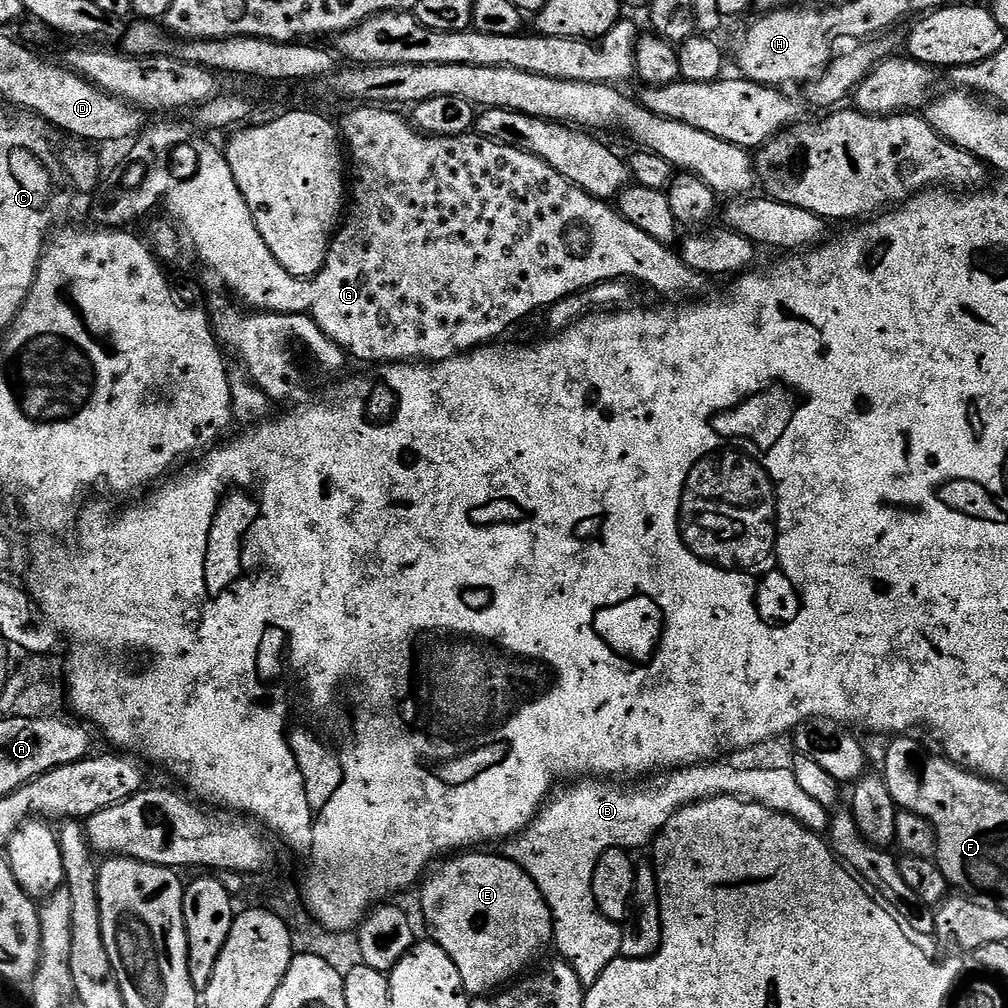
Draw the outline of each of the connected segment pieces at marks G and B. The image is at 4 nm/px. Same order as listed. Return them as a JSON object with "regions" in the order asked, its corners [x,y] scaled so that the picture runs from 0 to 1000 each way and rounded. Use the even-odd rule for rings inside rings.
{"regions":[[[[353,105],[353,106],[350,106],[350,107],[353,107],[353,108],[351,108],[351,109],[350,109],[350,111],[345,111],[345,112],[343,112],[343,113],[342,113],[342,115],[341,115],[341,120],[339,120],[339,121],[338,121],[338,120],[336,120],[336,123],[335,123],[335,130],[336,130],[336,132],[337,132],[337,134],[338,134],[338,136],[339,136],[339,143],[340,143],[340,146],[341,146],[341,147],[342,147],[342,148],[343,148],[343,159],[344,159],[344,162],[345,162],[345,163],[346,163],[346,164],[347,164],[347,182],[346,182],[346,183],[345,183],[345,184],[344,184],[344,187],[343,187],[343,190],[344,190],[344,193],[345,193],[345,194],[346,194],[346,195],[347,195],[347,197],[346,197],[346,198],[345,198],[345,199],[344,199],[344,202],[343,202],[343,209],[342,209],[342,210],[341,210],[341,211],[340,211],[340,214],[339,214],[339,217],[338,217],[338,219],[337,219],[337,221],[336,221],[336,223],[335,223],[335,225],[334,225],[334,227],[333,227],[333,229],[332,229],[332,230],[330,230],[330,231],[329,231],[329,233],[328,233],[328,235],[327,235],[327,237],[326,237],[326,240],[325,240],[325,251],[324,251],[324,252],[323,252],[323,254],[322,254],[322,256],[321,256],[321,263],[320,263],[320,264],[319,264],[319,266],[318,266],[318,267],[317,267],[317,268],[315,268],[315,272],[314,272],[314,273],[313,273],[313,274],[311,274],[311,275],[309,275],[309,278],[308,278],[308,281],[309,281],[309,284],[310,284],[310,305],[309,305],[309,307],[308,307],[308,313],[309,313],[309,315],[310,315],[310,317],[311,317],[311,318],[312,318],[312,319],[313,319],[313,321],[314,321],[314,322],[315,322],[315,324],[317,324],[317,325],[318,325],[318,326],[319,326],[319,328],[320,328],[320,329],[321,329],[321,330],[323,330],[323,331],[324,331],[324,332],[325,332],[325,334],[326,334],[326,335],[327,335],[327,336],[328,336],[328,337],[330,337],[330,339],[331,339],[331,340],[332,340],[332,341],[334,341],[334,343],[335,343],[335,344],[336,344],[336,345],[340,345],[340,346],[341,346],[341,348],[342,348],[342,350],[344,350],[344,352],[345,352],[345,353],[346,353],[346,354],[349,354],[349,353],[354,353],[354,355],[355,355],[355,356],[357,356],[357,357],[373,357],[373,358],[369,358],[369,359],[436,359],[436,358],[438,358],[438,357],[444,357],[444,356],[446,356],[446,355],[447,355],[447,353],[451,353],[451,352],[453,352],[453,351],[455,351],[455,350],[458,350],[458,349],[463,349],[463,348],[465,348],[465,347],[467,347],[467,346],[469,346],[469,345],[473,345],[473,344],[475,344],[475,343],[479,343],[479,342],[481,342],[481,341],[483,341],[483,340],[485,340],[485,339],[488,339],[488,338],[491,338],[491,337],[492,337],[492,336],[493,336],[493,335],[496,335],[496,334],[499,334],[499,333],[496,333],[496,332],[498,332],[498,331],[499,331],[499,329],[500,329],[500,328],[502,328],[502,327],[503,327],[503,325],[504,325],[504,324],[506,324],[506,323],[507,323],[507,321],[512,321],[512,320],[514,320],[514,319],[515,319],[515,317],[520,317],[520,316],[522,316],[522,315],[523,315],[523,313],[524,313],[524,313],[526,313],[526,312],[527,312],[527,310],[532,310],[532,309],[534,309],[534,308],[535,308],[535,306],[537,306],[537,308],[540,308],[540,307],[543,307],[543,306],[544,306],[544,305],[545,305],[545,304],[547,304],[547,303],[550,303],[550,302],[554,302],[554,301],[556,301],[556,299],[558,299],[558,298],[563,298],[563,297],[564,297],[564,296],[567,296],[567,295],[570,295],[570,294],[571,294],[571,293],[572,293],[572,292],[575,292],[575,289],[577,289],[577,288],[578,288],[578,286],[580,286],[580,288],[586,288],[586,287],[588,287],[588,286],[590,286],[590,285],[591,285],[591,283],[593,283],[593,282],[598,282],[598,281],[600,281],[600,280],[611,280],[611,279],[614,279],[614,278],[615,278],[615,277],[616,277],[616,276],[623,276],[623,275],[619,275],[619,274],[628,274],[628,276],[629,276],[629,277],[631,277],[631,278],[632,278],[632,280],[633,280],[633,281],[635,281],[635,282],[640,282],[640,284],[641,284],[641,285],[643,285],[643,286],[648,286],[648,288],[649,288],[649,289],[651,289],[651,290],[656,290],[656,292],[657,292],[657,293],[659,293],[659,294],[656,294],[656,295],[659,295],[659,296],[690,296],[690,295],[693,295],[693,294],[694,294],[694,293],[695,293],[695,291],[697,291],[697,290],[694,290],[694,289],[696,289],[696,288],[697,288],[697,286],[698,286],[698,282],[700,282],[700,275],[698,275],[698,274],[697,274],[697,273],[696,273],[696,271],[694,271],[694,270],[689,270],[689,269],[688,269],[688,268],[685,268],[685,264],[681,264],[681,260],[677,260],[677,259],[676,259],[676,258],[675,258],[675,252],[674,252],[674,249],[672,249],[672,247],[671,247],[671,246],[670,246],[670,245],[668,245],[668,246],[662,246],[662,244],[661,244],[661,243],[659,243],[659,242],[658,242],[658,240],[657,240],[657,239],[655,239],[655,238],[650,238],[650,236],[649,236],[649,235],[647,235],[647,234],[650,234],[650,233],[648,233],[648,231],[647,231],[647,230],[646,230],[646,229],[643,229],[643,228],[640,228],[640,227],[637,227],[637,226],[634,226],[634,225],[633,225],[633,224],[629,224],[629,223],[628,223],[628,222],[626,222],[626,220],[624,220],[624,218],[621,218],[621,217],[619,217],[619,215],[618,215],[618,214],[616,214],[616,213],[615,213],[615,211],[614,211],[614,209],[612,209],[612,207],[611,207],[611,206],[610,206],[610,205],[608,205],[608,203],[607,203],[607,202],[606,202],[606,201],[603,201],[603,200],[600,200],[600,199],[597,199],[597,198],[593,198],[593,197],[591,197],[591,195],[590,195],[590,194],[586,194],[586,192],[584,192],[584,191],[583,191],[583,190],[579,190],[579,189],[578,189],[578,188],[577,188],[577,188],[575,188],[575,187],[574,187],[574,186],[573,186],[573,185],[569,185],[569,184],[568,184],[568,183],[566,183],[566,181],[565,181],[565,180],[563,180],[563,179],[563,179],[563,178],[562,178],[562,177],[558,177],[558,173],[554,173],[554,169],[550,169],[550,168],[549,168],[549,167],[548,167],[548,166],[546,166],[546,165],[545,165],[545,163],[543,163],[543,162],[542,162],[542,161],[538,161],[538,157],[534,157],[534,156],[533,156],[533,155],[531,155],[531,154],[530,154],[530,153],[522,153],[522,152],[521,152],[521,151],[519,151],[519,150],[518,150],[518,149],[514,149],[514,148],[513,148],[513,147],[511,147],[511,146],[510,146],[510,145],[502,145],[502,144],[501,144],[501,143],[495,143],[495,142],[494,142],[494,141],[490,141],[490,140],[489,140],[489,139],[484,139],[484,138],[482,138],[482,136],[481,136],[481,135],[474,135],[474,134],[471,134],[471,133],[461,133],[461,134],[458,134],[458,135],[426,135],[426,134],[425,134],[425,132],[423,132],[423,131],[419,131],[419,130],[417,130],[417,128],[416,128],[416,127],[414,127],[414,126],[412,126],[412,125],[410,125],[410,124],[409,124],[409,123],[408,123],[408,122],[407,122],[407,119],[406,119],[406,116],[405,116],[405,115],[404,115],[404,114],[401,114],[401,115],[396,115],[396,113],[395,113],[395,112],[393,112],[393,111],[396,111],[396,110],[393,110],[393,109],[390,109],[390,108],[389,108],[389,107],[388,107],[388,106],[385,106],[385,105]]],[[[695,756],[669,762],[632,777],[635,778],[632,782],[627,779],[630,778],[627,776],[620,777],[623,779],[618,782],[615,779],[618,777],[600,776],[595,772],[572,773],[549,785],[527,817],[503,834],[504,852],[524,864],[527,873],[534,879],[535,885],[542,891],[543,899],[547,903],[548,933],[555,942],[553,945],[557,951],[563,953],[566,960],[573,966],[576,976],[582,978],[589,975],[596,968],[597,962],[615,948],[618,920],[612,914],[601,911],[593,903],[589,892],[589,860],[592,859],[595,848],[603,841],[624,839],[623,837],[641,836],[642,838],[650,834],[652,825],[658,823],[661,815],[666,810],[673,808],[673,804],[677,804],[683,798],[690,798],[693,794],[703,794],[708,790],[733,790],[739,796],[758,798],[770,806],[787,810],[806,825],[820,826],[822,803],[817,802],[815,796],[804,792],[804,788],[800,788],[800,784],[792,780],[792,772],[788,772],[785,761],[722,763],[720,759],[714,757],[718,756]]]]}

